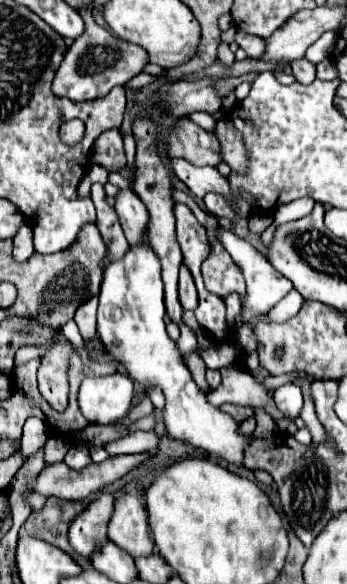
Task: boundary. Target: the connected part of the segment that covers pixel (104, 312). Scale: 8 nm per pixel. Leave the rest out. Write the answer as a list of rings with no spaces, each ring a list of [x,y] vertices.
[[[142,234],[138,244],[130,246],[120,260],[114,260],[104,268],[98,304],[98,336],[114,354],[114,358],[128,370],[130,378],[144,386],[152,384],[162,388],[166,396],[166,406],[162,410],[164,426],[174,440],[188,442],[194,448],[202,448],[230,464],[242,466],[246,442],[250,442],[254,436],[240,434],[240,424],[230,414],[212,406],[206,394],[196,386],[190,370],[182,364],[176,342],[166,334],[164,314],[160,258],[154,254],[148,234]]]

